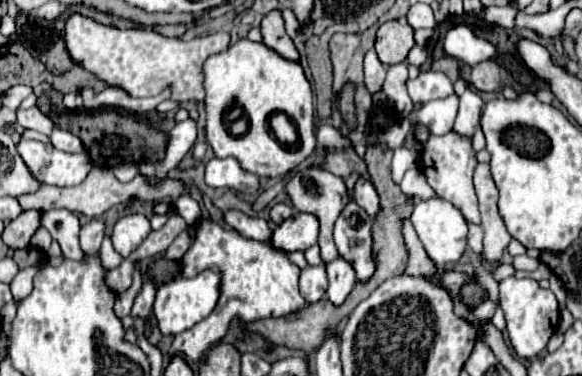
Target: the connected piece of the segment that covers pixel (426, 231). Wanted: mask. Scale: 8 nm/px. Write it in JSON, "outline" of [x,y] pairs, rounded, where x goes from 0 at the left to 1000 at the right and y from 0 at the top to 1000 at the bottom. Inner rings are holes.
{"outline":[[[742,527],[732,537],[718,537],[704,569],[704,585],[711,596],[711,612],[722,633],[722,644],[729,649],[732,676],[742,686],[746,702],[763,707],[770,697],[784,697],[797,676],[801,628],[804,628],[801,585],[797,585],[797,574],[790,574],[790,559],[780,543],[770,543],[770,532]]]}

